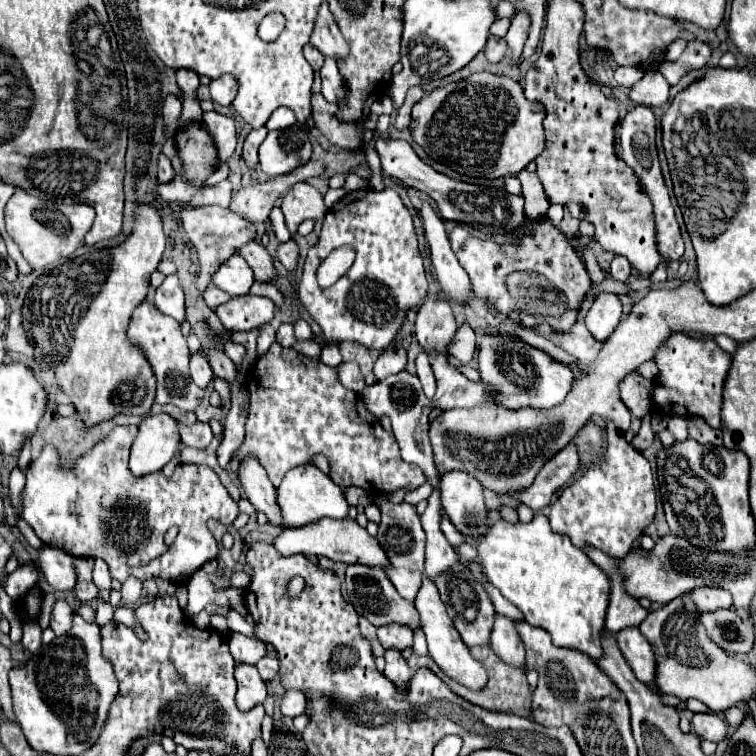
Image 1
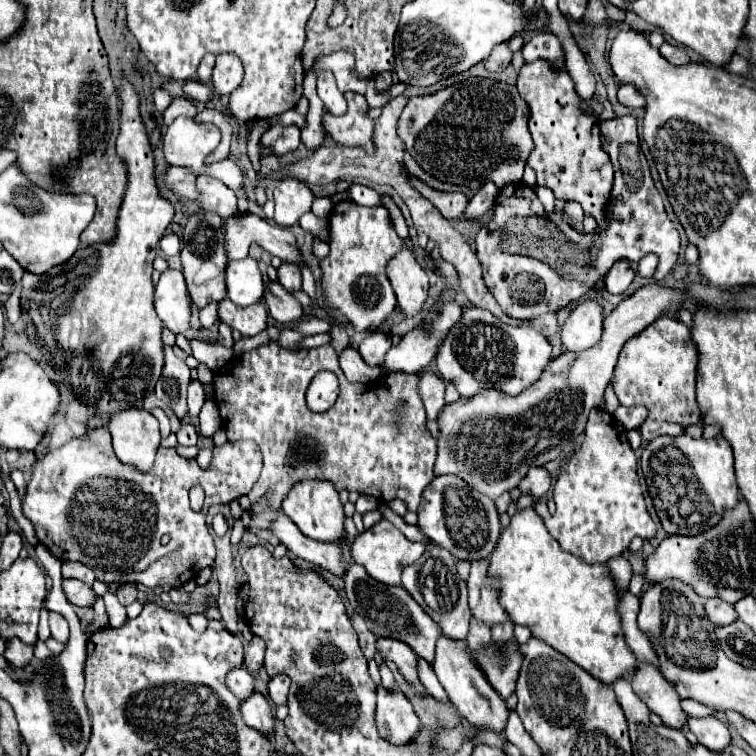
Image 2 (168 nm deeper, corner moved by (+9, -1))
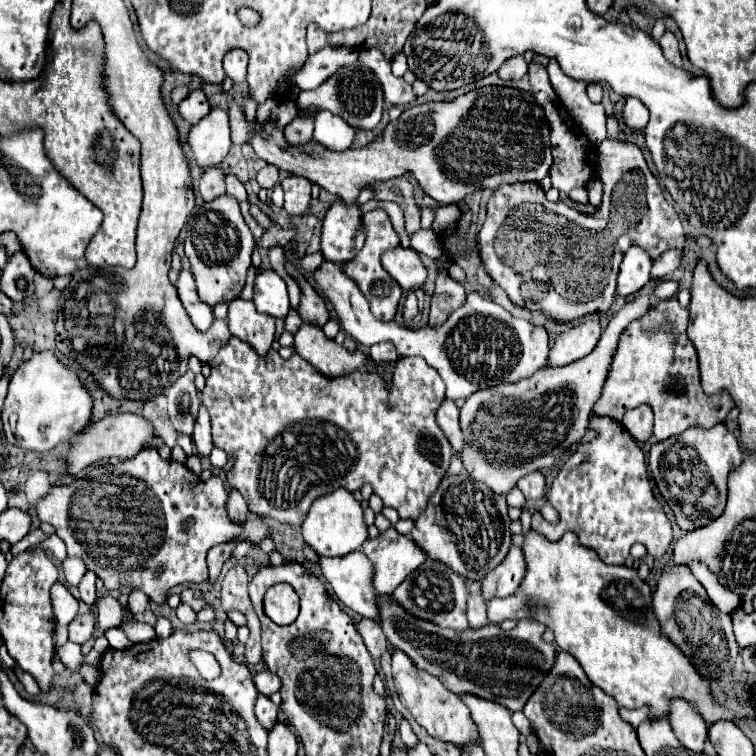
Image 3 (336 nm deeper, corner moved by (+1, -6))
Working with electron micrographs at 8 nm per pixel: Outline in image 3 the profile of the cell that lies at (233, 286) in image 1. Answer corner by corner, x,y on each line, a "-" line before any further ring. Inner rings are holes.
259,270
255,278
253,302
257,312
271,314
273,318
285,318
289,312
289,296
283,278
275,270

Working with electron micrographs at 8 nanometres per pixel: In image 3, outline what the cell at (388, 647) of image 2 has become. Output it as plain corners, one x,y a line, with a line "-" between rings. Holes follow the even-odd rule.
397,648
393,650
393,678
395,678
395,686
397,686
401,702
433,738
451,742
459,748
463,748
469,742
479,742
477,728
469,716
469,710
461,702
461,698
449,692
435,676
417,668
417,664
413,664
413,660

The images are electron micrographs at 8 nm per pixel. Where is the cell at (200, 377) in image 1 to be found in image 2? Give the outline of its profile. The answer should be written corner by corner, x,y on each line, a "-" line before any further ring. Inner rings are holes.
199,381
189,383
189,395
187,395
187,403
189,403
189,417
197,417
203,403
205,403
205,393

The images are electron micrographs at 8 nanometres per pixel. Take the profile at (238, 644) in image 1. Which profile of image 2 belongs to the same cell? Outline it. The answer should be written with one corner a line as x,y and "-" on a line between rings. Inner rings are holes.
245,667
233,669
227,675
227,687
237,695
237,699
247,699
247,695
251,695
255,691
253,687
253,677
245,671

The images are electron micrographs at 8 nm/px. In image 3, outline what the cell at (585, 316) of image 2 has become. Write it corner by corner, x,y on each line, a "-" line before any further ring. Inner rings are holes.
595,318
571,326
555,338
555,346
551,348
547,364
565,366
573,360
585,358
595,350
599,338
601,338
601,326
599,320

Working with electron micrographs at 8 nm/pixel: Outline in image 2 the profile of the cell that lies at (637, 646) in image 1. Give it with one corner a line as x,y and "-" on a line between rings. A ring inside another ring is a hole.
639,663
637,671
629,679
633,693
649,707
649,711
657,713
663,725
671,729
683,729
687,725
687,713
681,709
675,687
663,679
661,671
649,663

